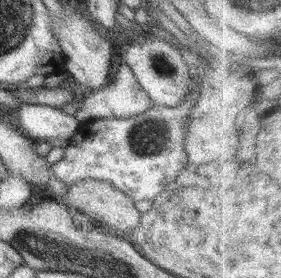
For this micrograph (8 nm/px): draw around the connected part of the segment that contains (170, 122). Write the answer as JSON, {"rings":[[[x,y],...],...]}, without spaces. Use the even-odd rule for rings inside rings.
{"rings":[[[199,90],[191,93],[188,103],[177,107],[154,105],[140,115],[128,119],[97,119],[83,123],[68,141],[64,156],[50,165],[52,175],[71,186],[83,179],[109,182],[134,202],[154,201],[171,183],[183,167],[187,167],[187,153],[183,151],[185,129],[189,125],[190,104],[197,101]]]}

